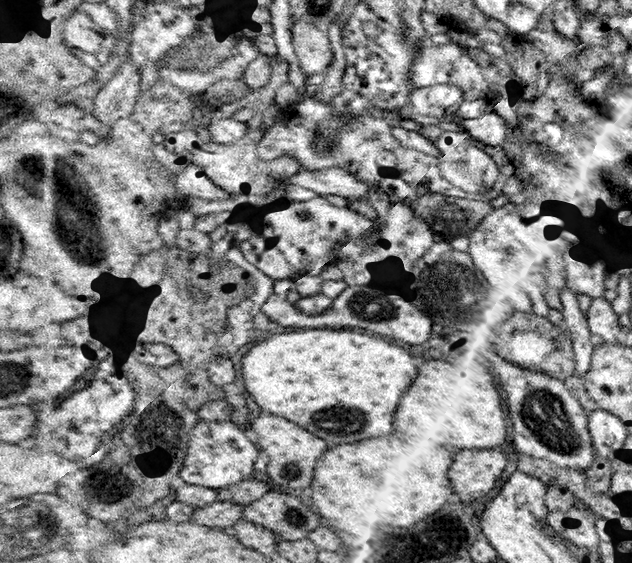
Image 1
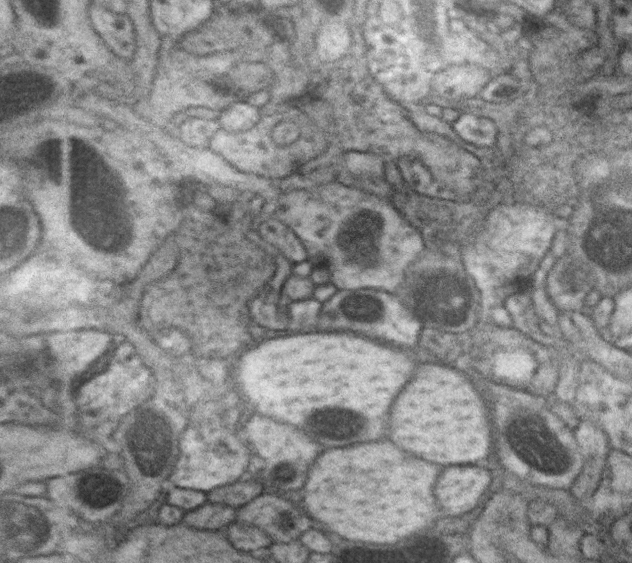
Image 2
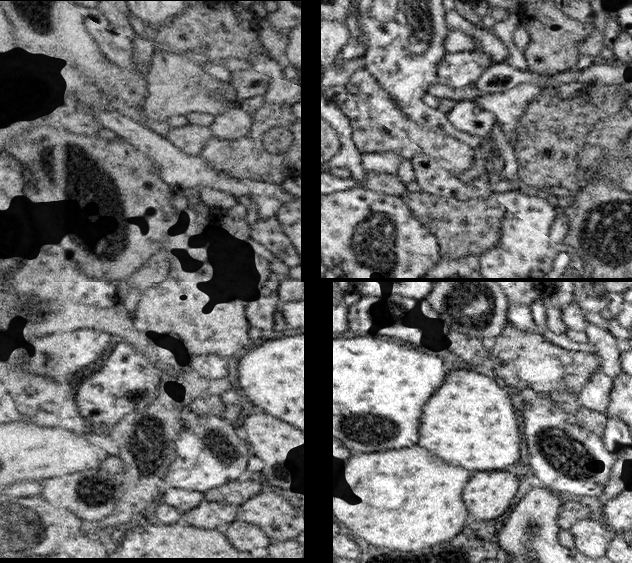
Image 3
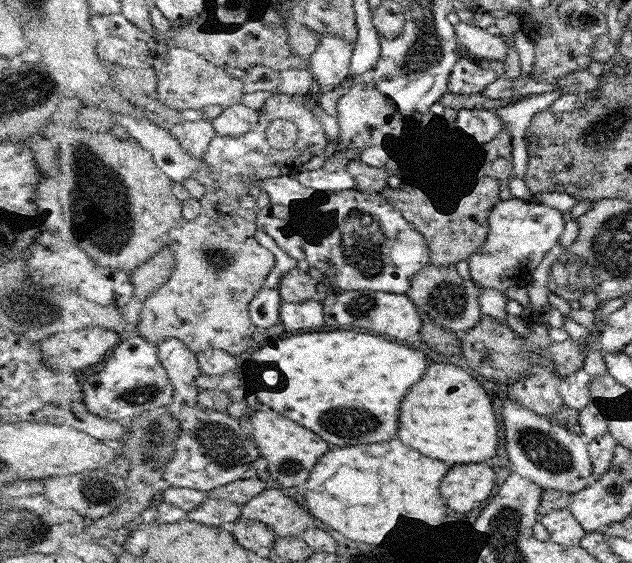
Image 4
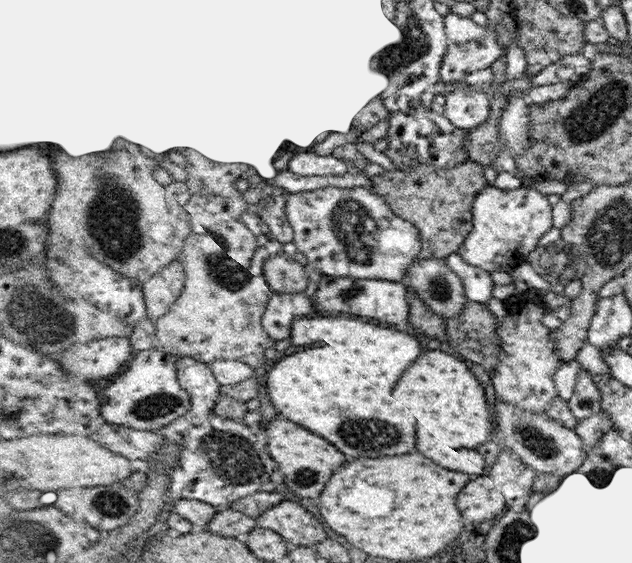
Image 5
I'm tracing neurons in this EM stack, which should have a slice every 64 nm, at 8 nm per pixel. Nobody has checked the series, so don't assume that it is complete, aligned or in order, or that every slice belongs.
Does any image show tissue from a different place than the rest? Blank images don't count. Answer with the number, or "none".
none

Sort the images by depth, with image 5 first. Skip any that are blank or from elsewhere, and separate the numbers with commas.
5, 4, 3, 2, 1

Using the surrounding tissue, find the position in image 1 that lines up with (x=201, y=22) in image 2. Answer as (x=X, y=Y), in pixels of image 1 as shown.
(x=184, y=38)

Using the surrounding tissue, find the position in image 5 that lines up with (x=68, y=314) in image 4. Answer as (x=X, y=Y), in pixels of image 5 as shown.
(x=81, y=327)

